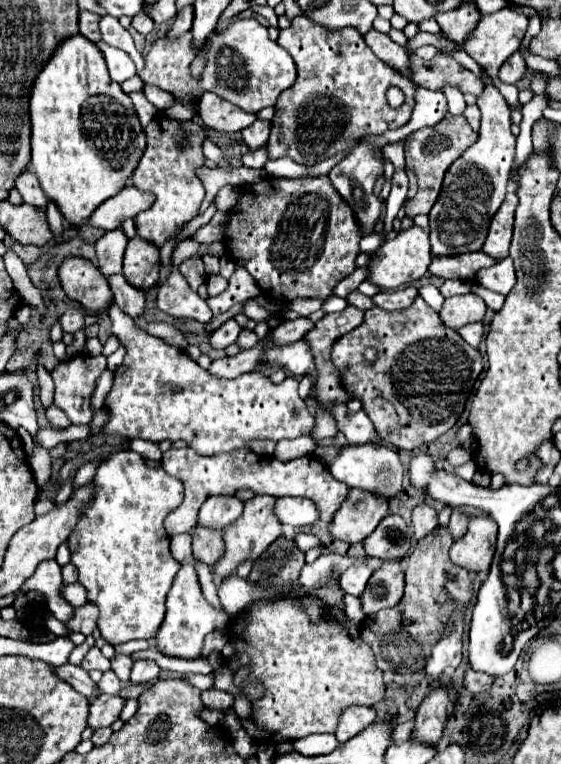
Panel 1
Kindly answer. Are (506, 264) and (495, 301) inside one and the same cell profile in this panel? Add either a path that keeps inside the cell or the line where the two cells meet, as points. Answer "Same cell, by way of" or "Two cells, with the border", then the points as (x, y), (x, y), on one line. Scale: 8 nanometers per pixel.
Two cells, with the border (474, 283), (480, 285), (480, 287), (485, 287), (490, 291), (495, 291), (496, 293), (504, 294), (505, 296)

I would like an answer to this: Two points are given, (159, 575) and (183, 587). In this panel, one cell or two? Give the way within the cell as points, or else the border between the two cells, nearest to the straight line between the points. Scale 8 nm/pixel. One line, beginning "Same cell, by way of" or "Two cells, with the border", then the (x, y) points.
Two cells, with the border (153, 640), (164, 620), (166, 597), (168, 591), (172, 588), (180, 567), (182, 567), (181, 562)

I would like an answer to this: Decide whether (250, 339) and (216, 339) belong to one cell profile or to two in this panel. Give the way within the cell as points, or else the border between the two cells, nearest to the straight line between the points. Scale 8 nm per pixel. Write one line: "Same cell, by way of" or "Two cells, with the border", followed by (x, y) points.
Two cells, with the border (224, 350), (226, 349), (226, 347), (229, 347), (230, 345), (233, 345), (236, 342), (236, 339), (238, 338), (241, 329)

